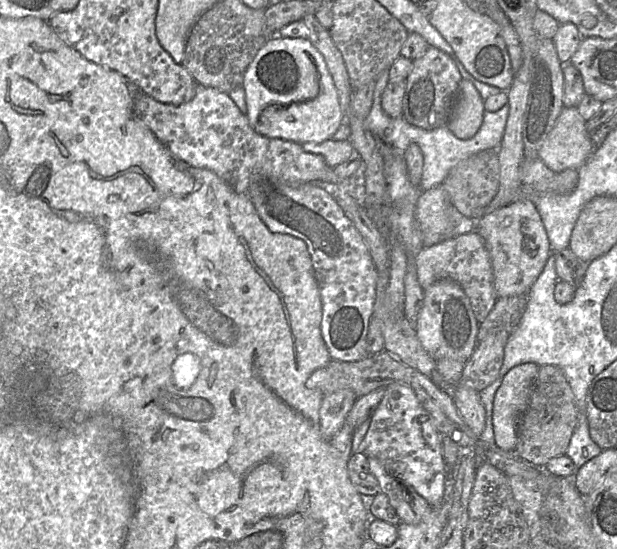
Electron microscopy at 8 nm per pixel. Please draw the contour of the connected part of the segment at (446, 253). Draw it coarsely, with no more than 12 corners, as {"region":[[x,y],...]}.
{"region":[[476,231],[423,247],[422,289],[457,282],[478,323],[497,299],[489,252]]}

